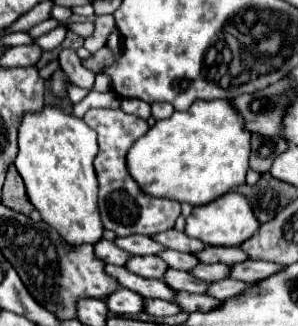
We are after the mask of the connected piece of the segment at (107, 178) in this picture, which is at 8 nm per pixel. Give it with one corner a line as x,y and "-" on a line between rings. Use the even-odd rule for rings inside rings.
90,109
84,115
84,121
98,133
100,151
94,159
96,175
100,181
98,191
98,211
106,229
114,231
118,237
140,233
140,235
154,235
174,227
176,217
180,215
180,203
172,199
152,199
152,195
144,195
140,185
128,175
126,153
136,139
146,135
150,129
148,123
136,115
128,115
122,109

